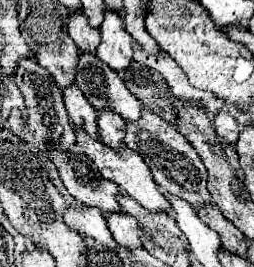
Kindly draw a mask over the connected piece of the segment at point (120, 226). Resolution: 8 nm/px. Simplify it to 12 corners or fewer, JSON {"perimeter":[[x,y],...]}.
{"perimeter":[[109,213],[107,227],[123,247],[139,247],[137,221]]}

